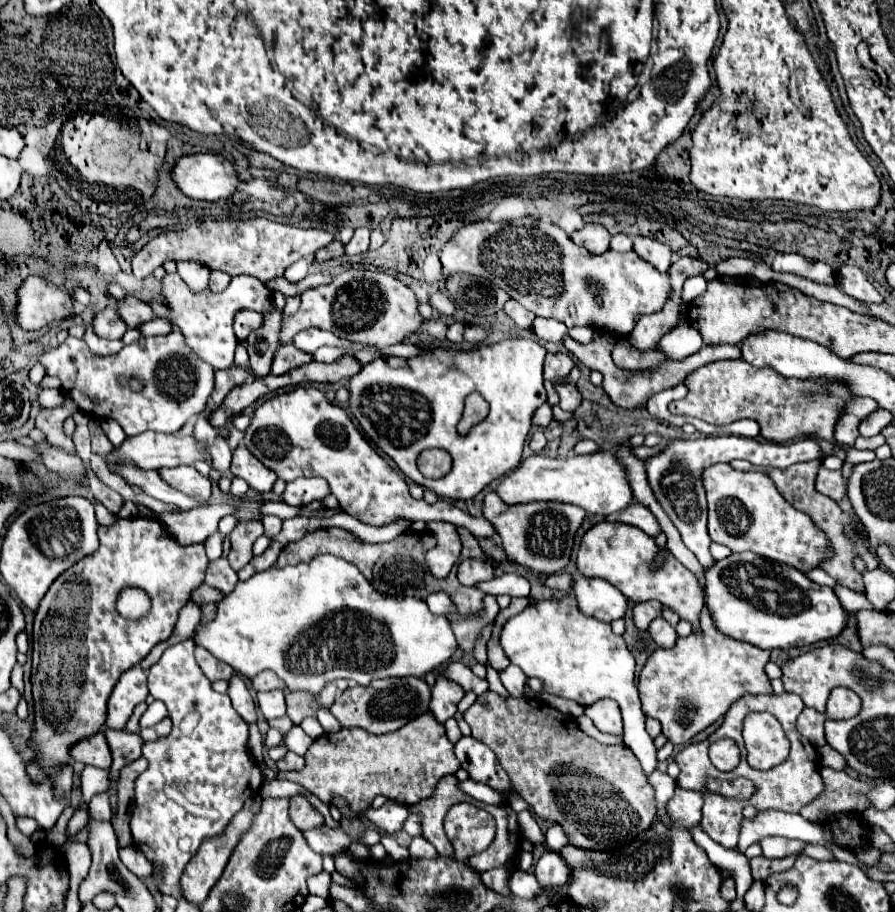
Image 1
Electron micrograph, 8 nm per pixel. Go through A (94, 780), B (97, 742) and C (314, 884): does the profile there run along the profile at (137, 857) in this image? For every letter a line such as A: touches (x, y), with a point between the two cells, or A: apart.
A: apart
B: apart
C: apart

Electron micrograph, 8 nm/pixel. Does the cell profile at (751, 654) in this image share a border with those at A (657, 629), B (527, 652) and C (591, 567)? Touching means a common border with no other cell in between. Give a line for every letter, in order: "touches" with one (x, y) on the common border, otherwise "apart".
A: touches (670, 647)
B: touches (639, 697)
C: touches (699, 624)

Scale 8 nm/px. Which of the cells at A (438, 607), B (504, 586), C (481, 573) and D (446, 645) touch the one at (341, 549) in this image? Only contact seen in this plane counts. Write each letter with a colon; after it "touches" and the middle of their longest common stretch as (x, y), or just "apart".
A: touches (445, 593)
B: touches (480, 590)
C: touches (461, 582)
D: touches (358, 570)

